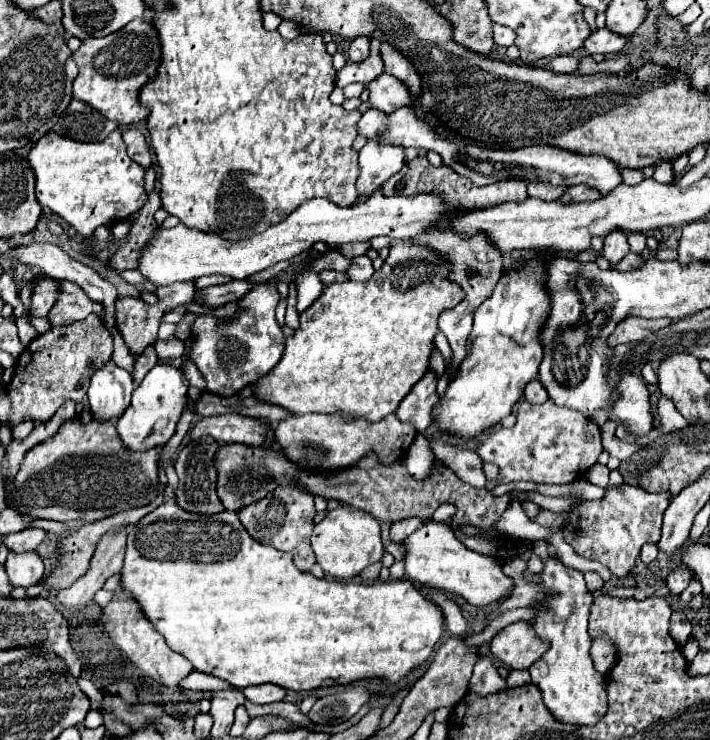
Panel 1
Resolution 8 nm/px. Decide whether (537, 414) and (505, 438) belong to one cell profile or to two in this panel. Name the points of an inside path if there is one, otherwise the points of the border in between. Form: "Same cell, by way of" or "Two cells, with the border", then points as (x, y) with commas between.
Same cell, by way of (530, 417), (516, 435)

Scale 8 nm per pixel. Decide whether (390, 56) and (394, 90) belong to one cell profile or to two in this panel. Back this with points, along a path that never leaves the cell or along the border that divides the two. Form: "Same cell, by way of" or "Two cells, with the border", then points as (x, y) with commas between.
Two cells, with the border (385, 72), (389, 73), (390, 75), (393, 75), (394, 77), (396, 77), (396, 79), (399, 79), (408, 88), (411, 97), (410, 105)

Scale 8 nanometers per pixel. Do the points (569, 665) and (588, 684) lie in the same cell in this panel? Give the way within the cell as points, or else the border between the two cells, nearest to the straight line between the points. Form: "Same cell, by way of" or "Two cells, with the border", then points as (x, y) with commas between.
Same cell, by way of (579, 679)

